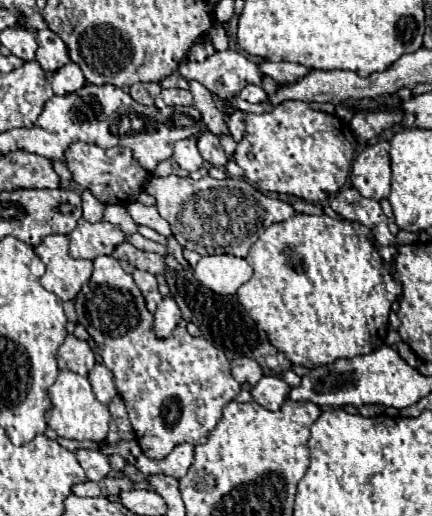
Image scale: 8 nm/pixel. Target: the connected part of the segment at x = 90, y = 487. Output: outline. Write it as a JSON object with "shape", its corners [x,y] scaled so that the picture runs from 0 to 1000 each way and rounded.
{"shape":[[[194,934],[194,938],[171,938],[167,953],[176,961],[231,961],[231,942],[227,934]]]}

